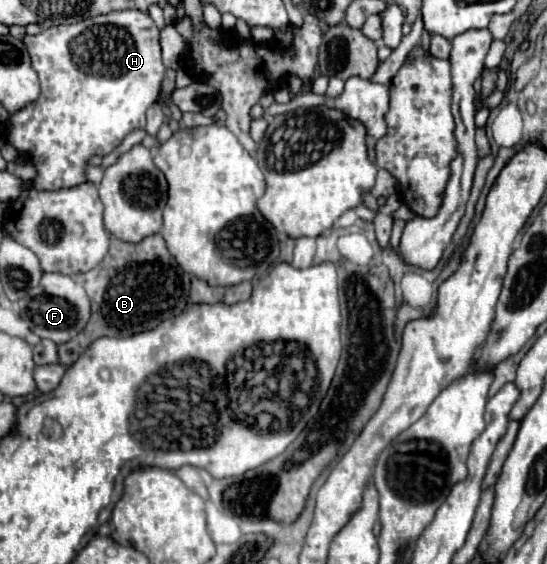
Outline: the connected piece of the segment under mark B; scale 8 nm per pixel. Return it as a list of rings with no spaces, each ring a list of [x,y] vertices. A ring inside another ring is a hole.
[[[160,234],[148,236],[138,244],[128,244],[112,236],[110,250],[100,266],[86,274],[78,274],[80,282],[92,300],[92,316],[88,326],[70,342],[58,346],[60,364],[70,366],[84,354],[84,350],[102,336],[128,336],[156,328],[162,320],[176,316],[184,310],[190,292],[190,274],[170,256]]]

